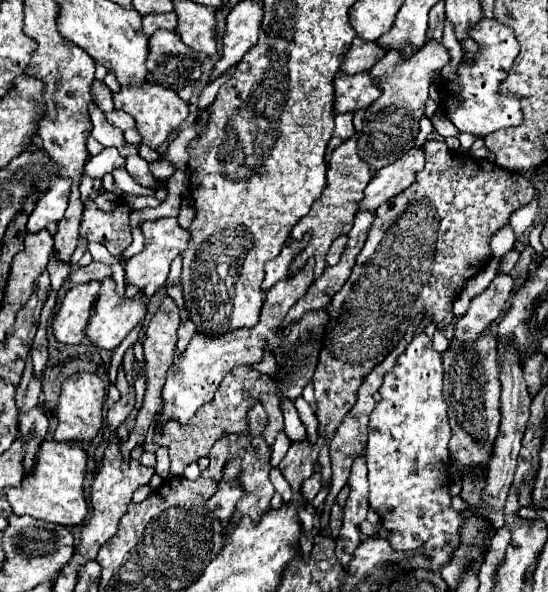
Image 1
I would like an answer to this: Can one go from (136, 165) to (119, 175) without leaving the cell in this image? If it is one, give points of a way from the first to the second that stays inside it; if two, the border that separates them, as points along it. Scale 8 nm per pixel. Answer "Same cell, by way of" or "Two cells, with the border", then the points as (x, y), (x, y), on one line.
Two cells, with the border (125, 168), (129, 172), (129, 175), (133, 177), (133, 179), (137, 181), (139, 185), (142, 185), (143, 187), (146, 187), (150, 190), (154, 190)

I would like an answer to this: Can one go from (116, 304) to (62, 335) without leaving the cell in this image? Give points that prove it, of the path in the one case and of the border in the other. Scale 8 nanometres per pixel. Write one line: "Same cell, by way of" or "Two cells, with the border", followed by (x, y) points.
Two cells, with the border (89, 341), (85, 335), (85, 329), (89, 324), (89, 319), (97, 302), (102, 282)

